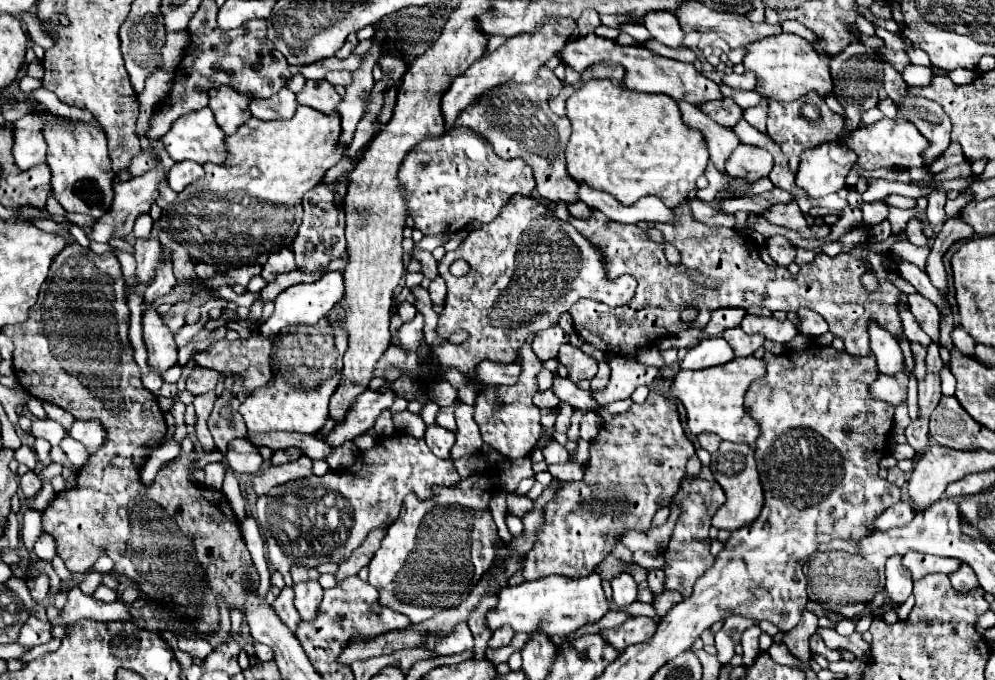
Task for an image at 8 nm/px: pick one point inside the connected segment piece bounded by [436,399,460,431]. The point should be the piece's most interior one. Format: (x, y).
(445, 417)

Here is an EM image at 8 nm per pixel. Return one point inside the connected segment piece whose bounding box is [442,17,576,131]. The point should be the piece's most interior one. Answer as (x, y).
(519, 59)

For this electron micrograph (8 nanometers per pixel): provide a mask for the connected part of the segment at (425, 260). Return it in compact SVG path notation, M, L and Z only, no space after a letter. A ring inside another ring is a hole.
M414 251L412 257L416 257L422 263L422 273L428 279L436 279L438 277L438 261L432 257L432 253L428 251Z

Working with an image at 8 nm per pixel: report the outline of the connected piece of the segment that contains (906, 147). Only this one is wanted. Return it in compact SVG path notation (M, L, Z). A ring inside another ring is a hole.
M888 117L872 123L872 125L854 129L848 135L846 145L858 155L857 164L866 171L874 171L874 169L880 169L880 167L904 167L904 169L920 167L922 165L920 153L928 147L926 139L920 135L920 131L910 121L888 119Z

